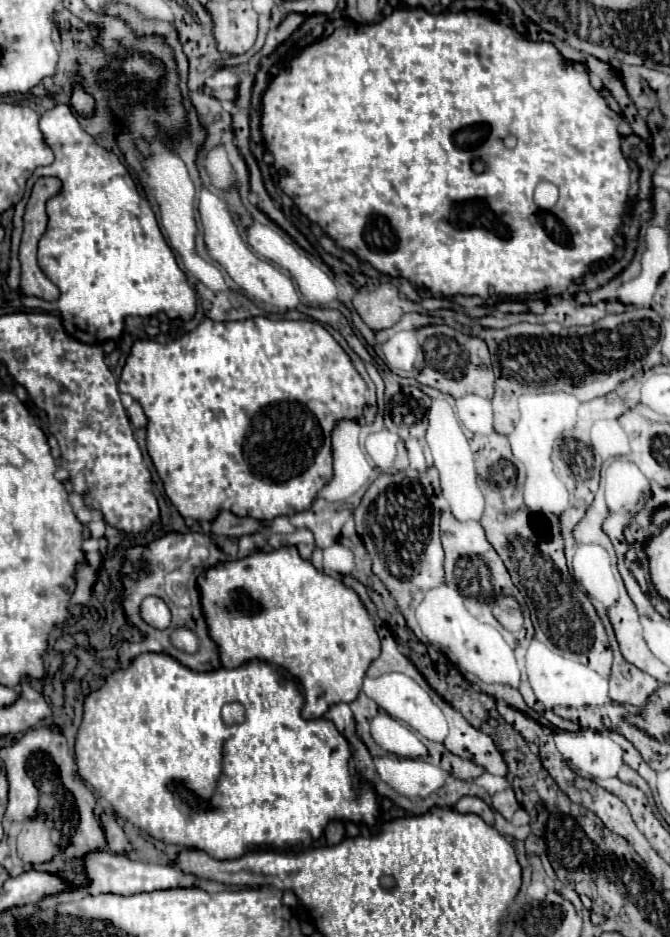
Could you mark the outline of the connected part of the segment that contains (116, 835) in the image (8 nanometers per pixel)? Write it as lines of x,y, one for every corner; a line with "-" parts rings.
101,812
101,824
105,828
105,834
107,834
107,842
109,842
109,850
111,852
123,854
123,852
133,850
133,844
129,842
129,838
125,836
123,828
117,824
117,820
115,820
113,814

